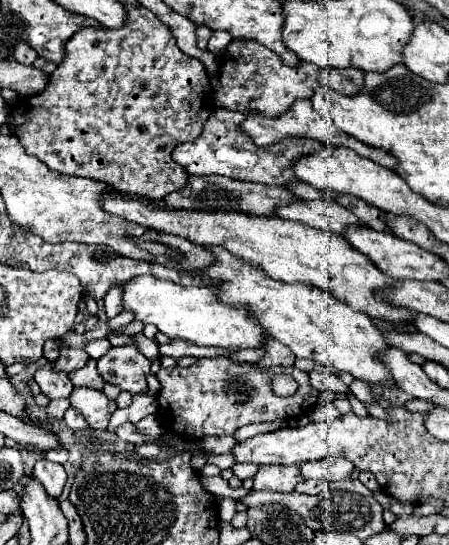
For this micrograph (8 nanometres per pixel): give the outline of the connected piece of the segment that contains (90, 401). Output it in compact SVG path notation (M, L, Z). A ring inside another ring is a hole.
M73 387L69 401L71 407L85 417L91 429L105 429L113 411L117 409L115 401L109 401L103 391L89 387Z

